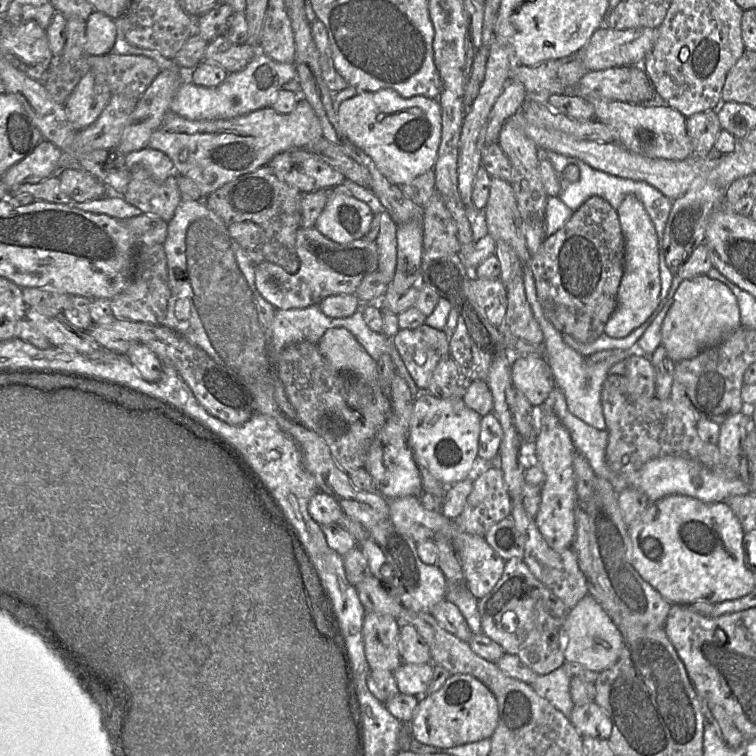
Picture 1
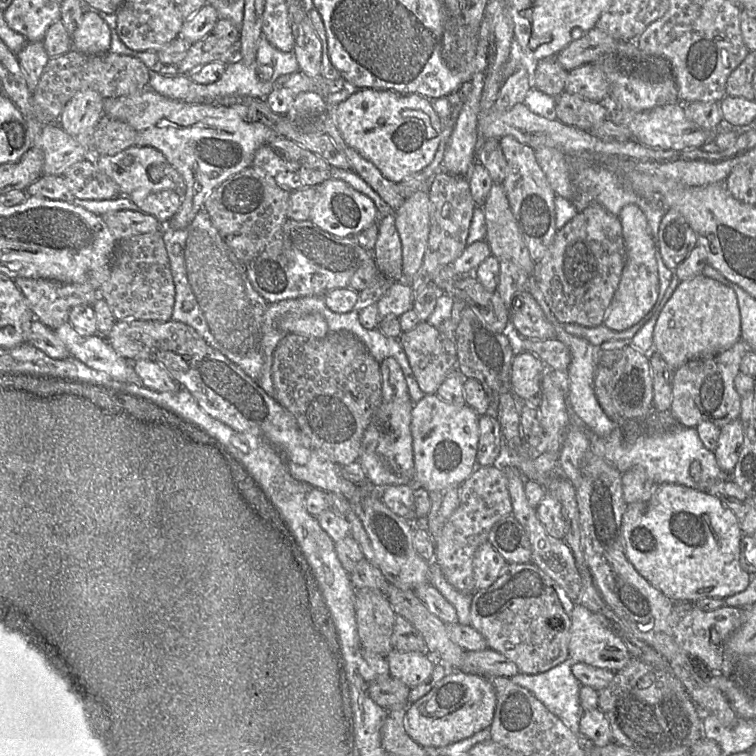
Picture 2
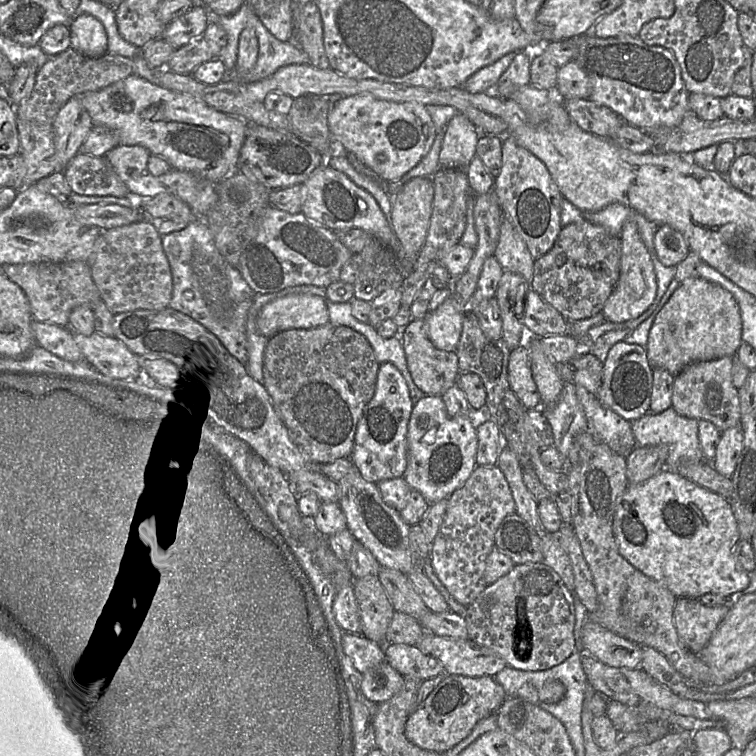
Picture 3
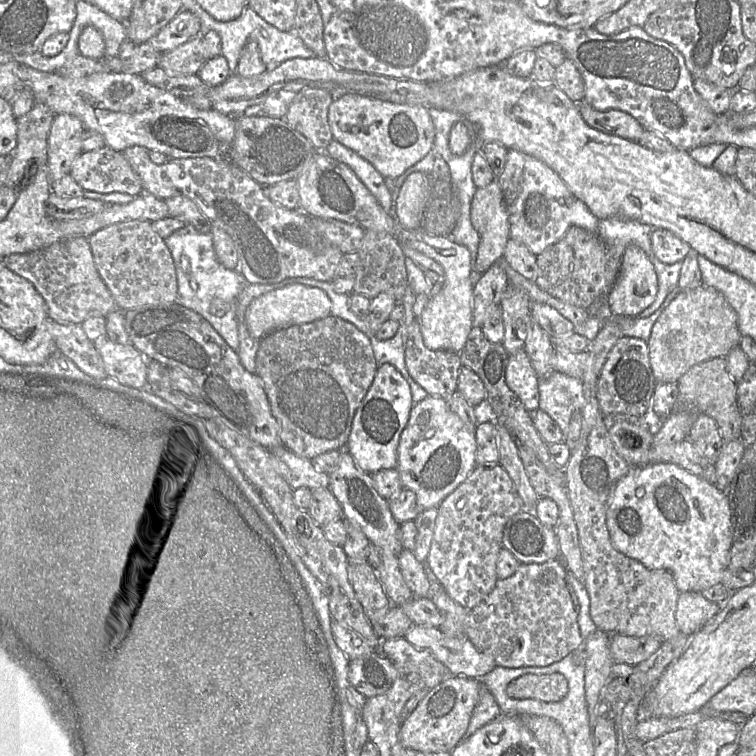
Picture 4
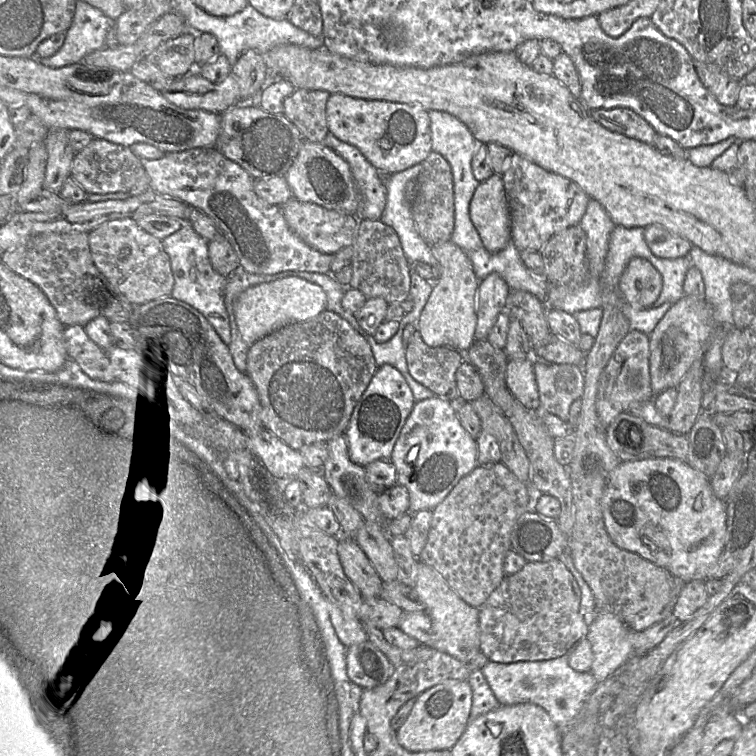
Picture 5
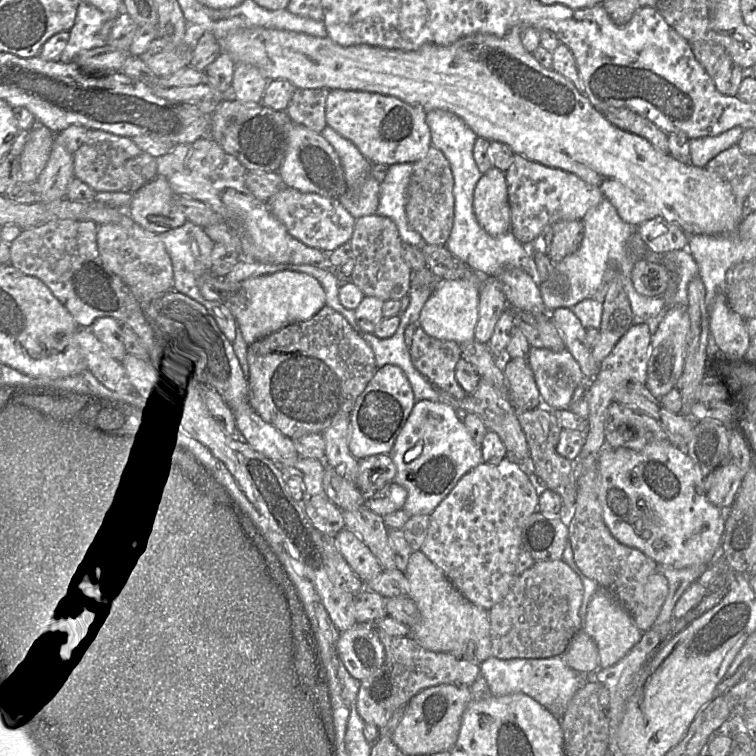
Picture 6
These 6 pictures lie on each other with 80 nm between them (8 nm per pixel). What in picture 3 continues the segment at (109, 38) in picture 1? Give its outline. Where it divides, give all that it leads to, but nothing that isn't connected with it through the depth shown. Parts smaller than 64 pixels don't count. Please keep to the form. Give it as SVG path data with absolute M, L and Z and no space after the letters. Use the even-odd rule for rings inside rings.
M82 14L70 22L71 48L87 57L108 53L108 38L103 24L94 16Z

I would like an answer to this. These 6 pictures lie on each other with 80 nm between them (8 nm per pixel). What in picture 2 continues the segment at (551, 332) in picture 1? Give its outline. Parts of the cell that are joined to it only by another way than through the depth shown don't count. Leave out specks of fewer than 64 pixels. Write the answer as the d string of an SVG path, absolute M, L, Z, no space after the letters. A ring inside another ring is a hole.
M533 273L528 276L527 289L543 310L546 318L551 322L556 330L555 338L563 342L570 350L571 361L567 367L567 399L574 413L582 420L584 425L595 435L608 436L616 427L616 424L605 414L596 399L593 380L597 366L599 365L598 346L592 345L582 337L571 335L564 331L563 324L559 323L544 300L544 297L534 279Z

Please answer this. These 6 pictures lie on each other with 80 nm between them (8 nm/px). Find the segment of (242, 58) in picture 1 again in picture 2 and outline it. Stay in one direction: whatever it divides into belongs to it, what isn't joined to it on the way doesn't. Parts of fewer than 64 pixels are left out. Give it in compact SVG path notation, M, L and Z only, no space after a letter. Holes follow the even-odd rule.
M209 34L192 44L186 56L176 65L179 74L189 75L202 65L222 63L226 66L240 60L240 47Z

